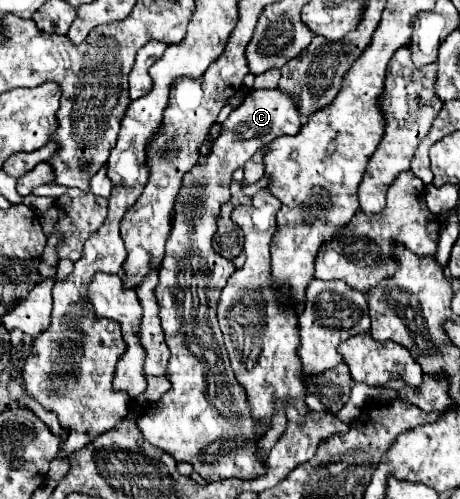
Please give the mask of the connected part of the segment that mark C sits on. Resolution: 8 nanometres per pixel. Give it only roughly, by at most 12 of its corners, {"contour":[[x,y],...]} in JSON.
{"contour":[[280,90],[230,112],[176,198],[156,300],[172,388],[136,418],[208,482],[266,474],[216,320],[232,172],[300,132]]}

